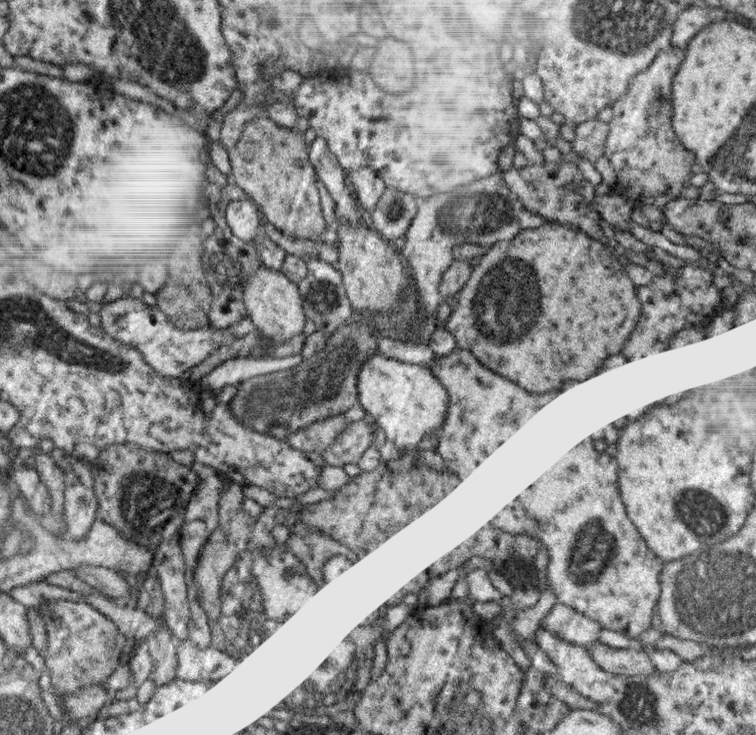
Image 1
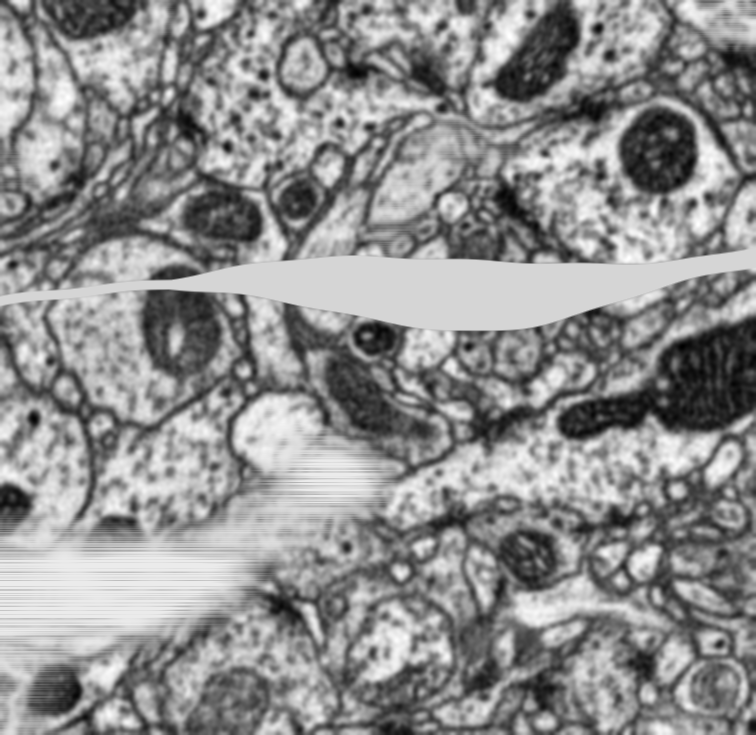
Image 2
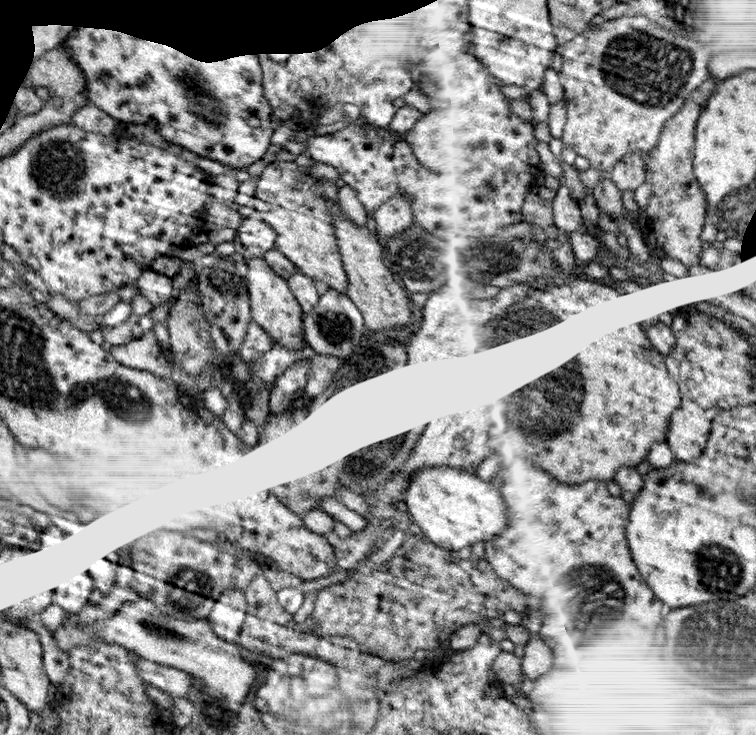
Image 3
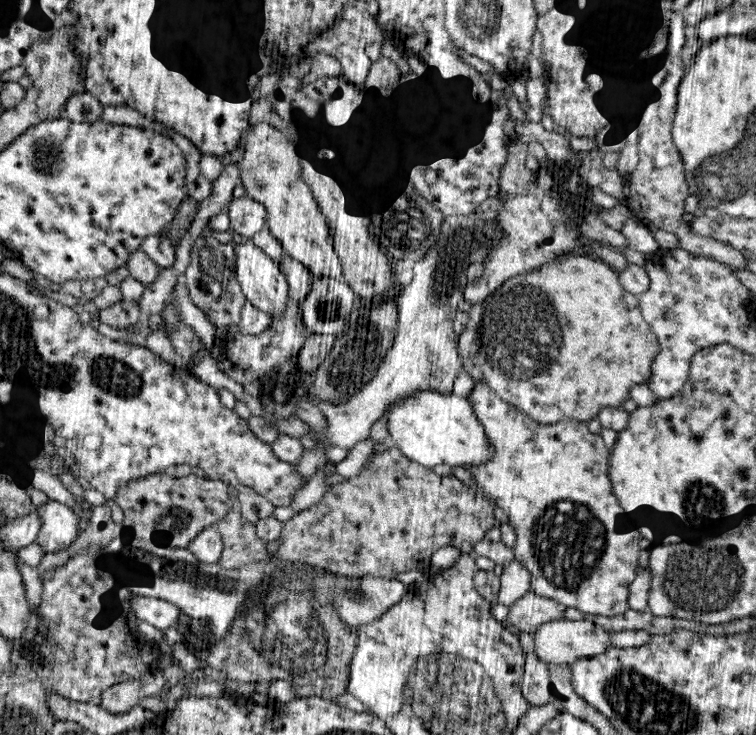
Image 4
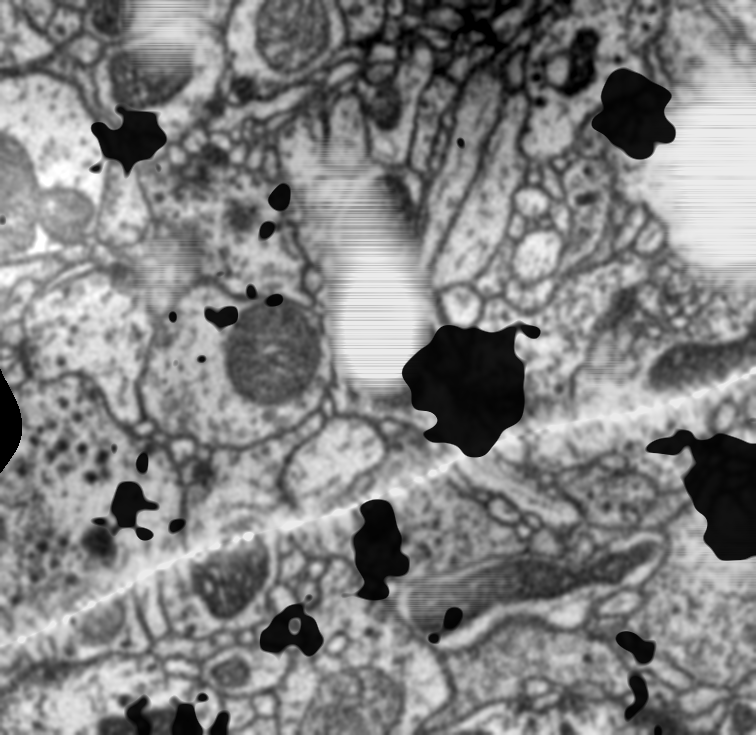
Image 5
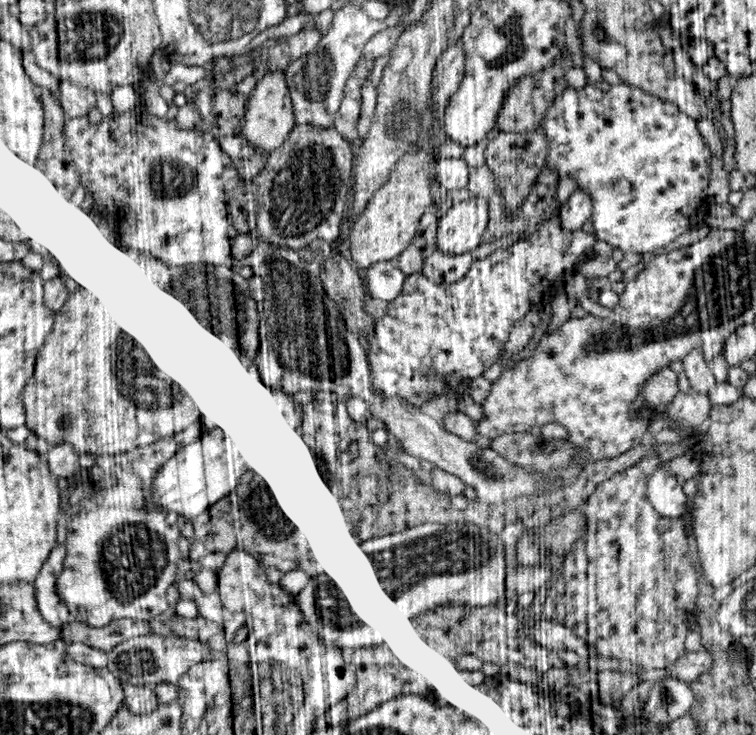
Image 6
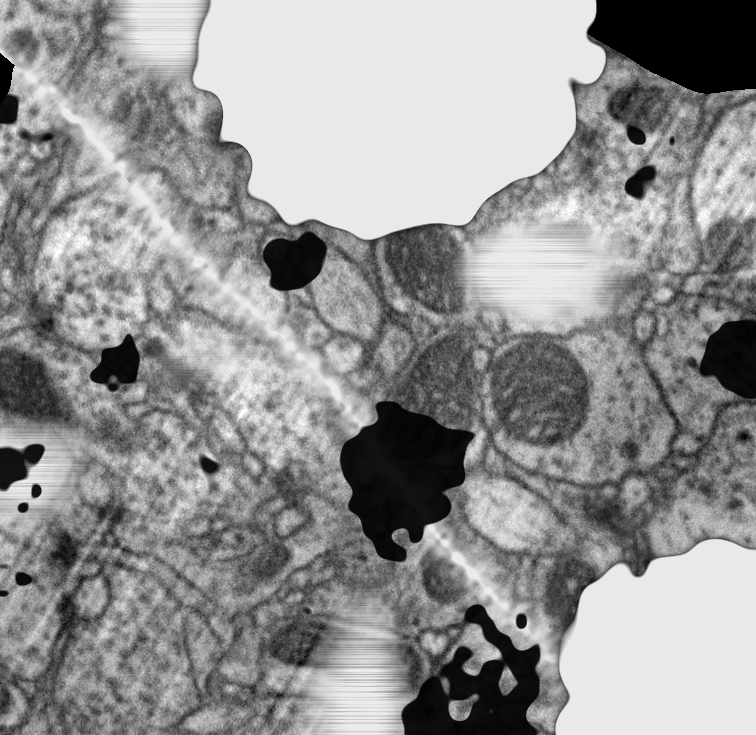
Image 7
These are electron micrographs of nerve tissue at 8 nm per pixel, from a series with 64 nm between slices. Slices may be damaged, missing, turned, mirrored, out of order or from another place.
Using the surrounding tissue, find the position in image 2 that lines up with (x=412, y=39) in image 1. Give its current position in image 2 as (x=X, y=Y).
(x=286, y=31)

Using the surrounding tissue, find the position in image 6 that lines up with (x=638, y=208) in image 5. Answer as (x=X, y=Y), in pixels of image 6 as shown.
(x=561, y=188)

